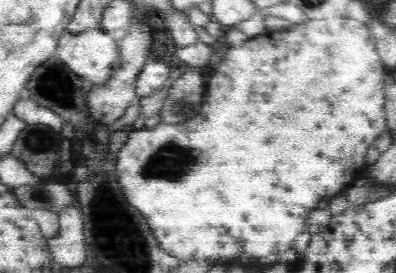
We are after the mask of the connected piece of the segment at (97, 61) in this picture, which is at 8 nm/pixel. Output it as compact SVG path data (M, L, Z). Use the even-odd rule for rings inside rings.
M101 30L73 33L61 31L55 47L59 56L71 70L94 83L105 81L116 62L116 42Z

